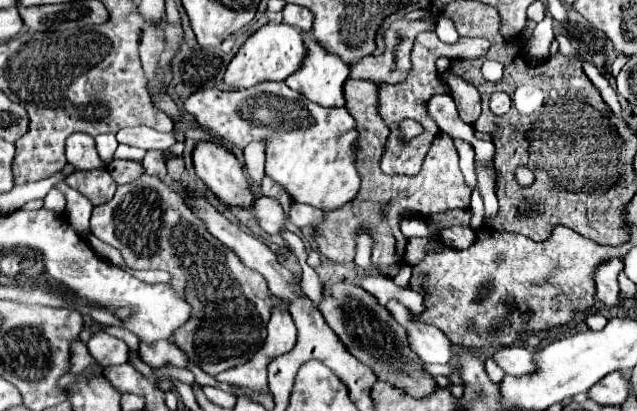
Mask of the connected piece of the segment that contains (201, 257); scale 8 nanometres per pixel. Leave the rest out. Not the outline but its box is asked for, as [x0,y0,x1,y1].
[91,173,287,375]

